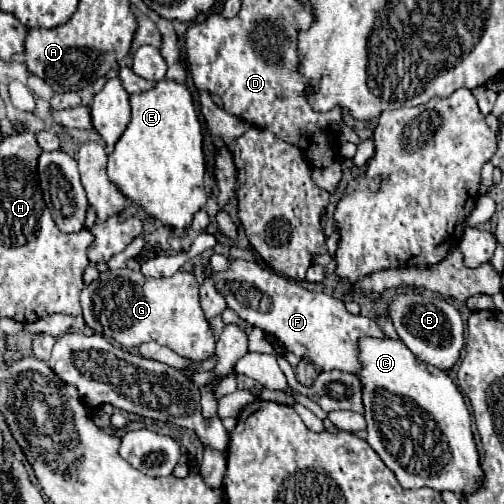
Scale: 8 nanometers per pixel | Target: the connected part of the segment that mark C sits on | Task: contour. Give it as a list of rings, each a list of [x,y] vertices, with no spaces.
[[[359,340],[359,360],[363,364],[359,378],[363,380],[363,404],[367,420],[367,442],[381,456],[387,468],[393,470],[403,488],[433,488],[455,494],[473,494],[483,482],[483,468],[471,432],[471,414],[463,394],[447,376],[447,372],[421,362],[401,340]]]

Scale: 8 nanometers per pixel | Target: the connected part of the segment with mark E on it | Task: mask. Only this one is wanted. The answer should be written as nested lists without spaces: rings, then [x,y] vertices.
[[[161,80],[153,90],[131,96],[131,122],[117,140],[113,154],[109,154],[107,176],[123,196],[127,196],[131,202],[143,208],[149,216],[169,226],[173,236],[181,238],[185,234],[185,230],[193,222],[195,212],[201,210],[207,202],[207,192],[203,186],[205,156],[203,156],[201,124],[187,86],[171,80]]]

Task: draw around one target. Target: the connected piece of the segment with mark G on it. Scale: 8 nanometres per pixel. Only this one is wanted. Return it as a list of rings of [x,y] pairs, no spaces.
[[[137,268],[101,272],[81,292],[85,324],[131,350],[143,342],[169,346],[191,360],[207,360],[215,352],[215,336],[199,302],[199,282],[191,270],[175,272],[169,278],[147,278]]]

